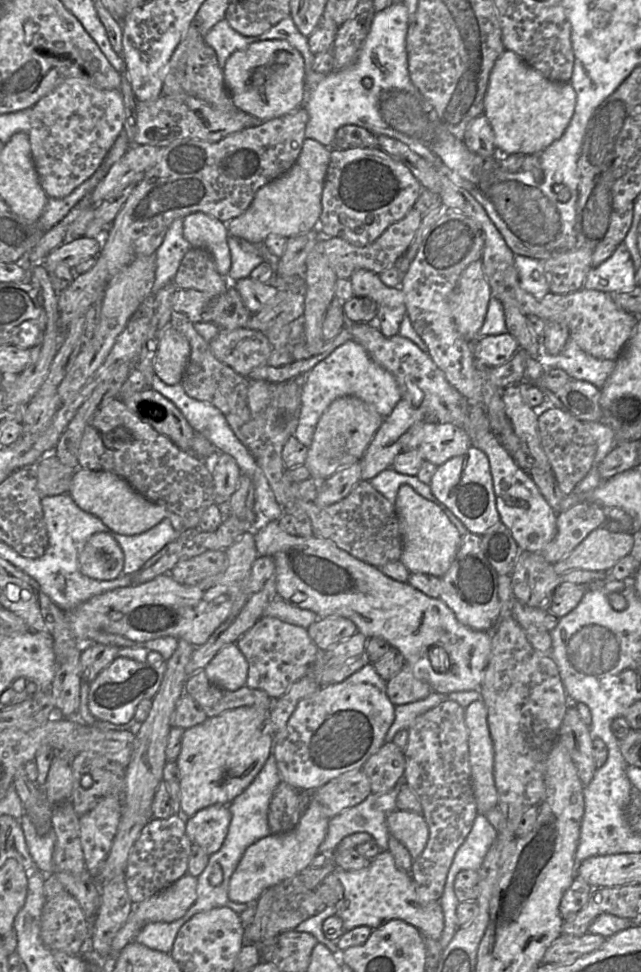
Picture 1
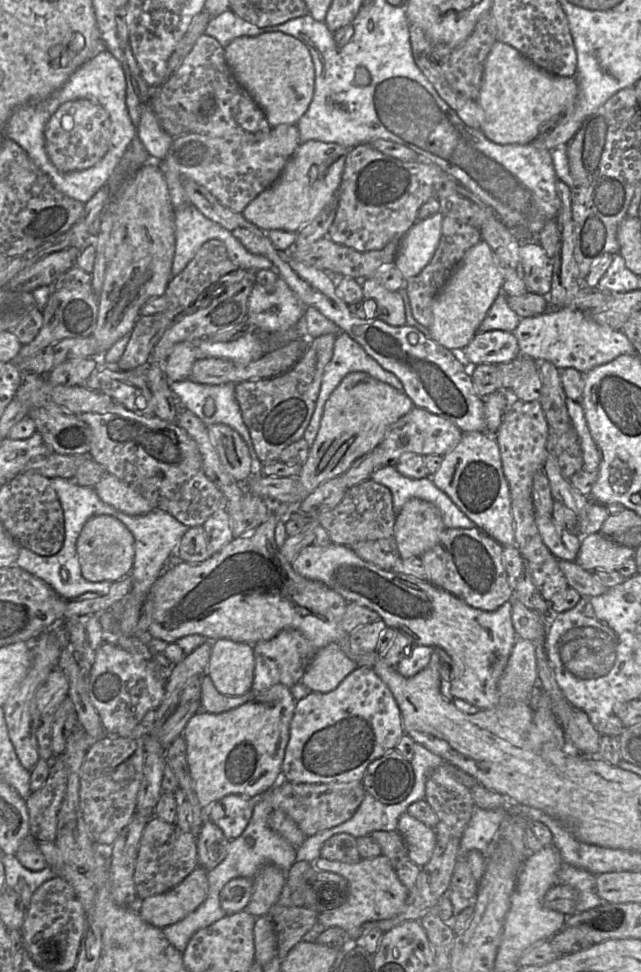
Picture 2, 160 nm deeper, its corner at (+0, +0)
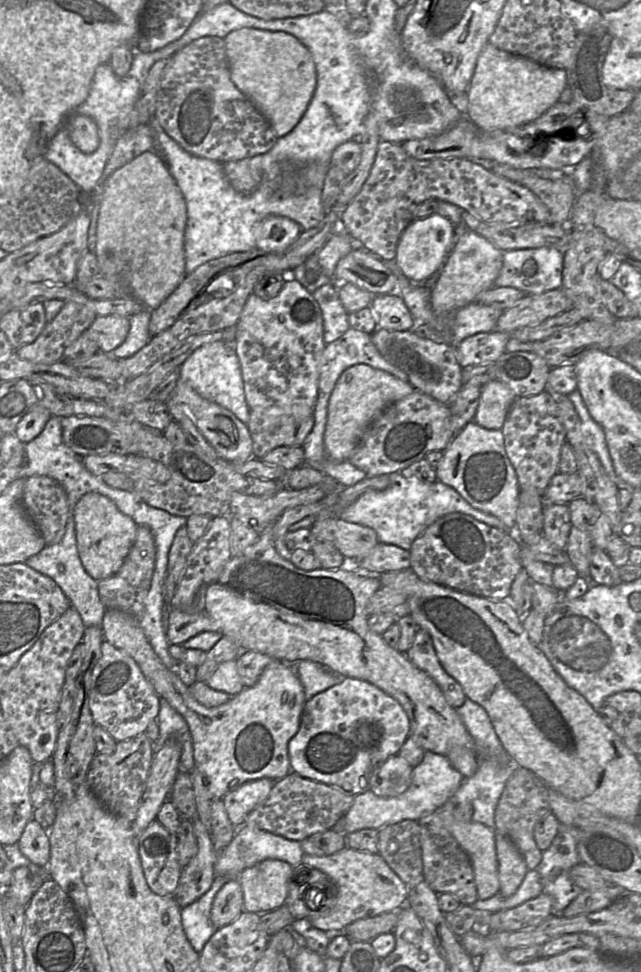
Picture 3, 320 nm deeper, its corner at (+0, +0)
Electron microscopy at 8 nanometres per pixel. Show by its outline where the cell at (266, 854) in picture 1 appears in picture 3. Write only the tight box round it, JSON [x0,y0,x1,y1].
[210,879,243,929]

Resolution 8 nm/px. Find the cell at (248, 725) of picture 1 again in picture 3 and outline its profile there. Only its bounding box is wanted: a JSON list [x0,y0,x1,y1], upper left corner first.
[101,609,307,801]

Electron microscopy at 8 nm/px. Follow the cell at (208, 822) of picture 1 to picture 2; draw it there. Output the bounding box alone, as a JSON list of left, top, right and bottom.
[206,794,260,841]

